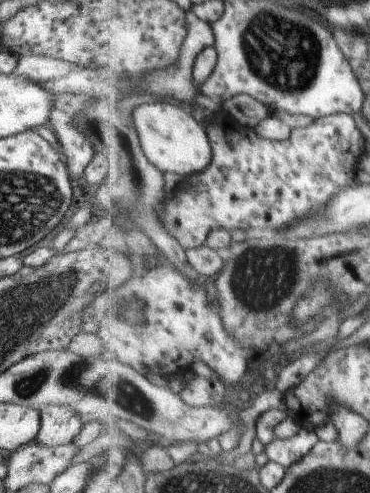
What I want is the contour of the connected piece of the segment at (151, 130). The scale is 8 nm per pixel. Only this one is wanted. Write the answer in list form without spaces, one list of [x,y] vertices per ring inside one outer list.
[[[144,103],[134,110],[142,147],[150,161],[164,173],[175,173],[188,178],[214,163],[214,143],[209,129],[202,125],[190,111],[174,103]]]

